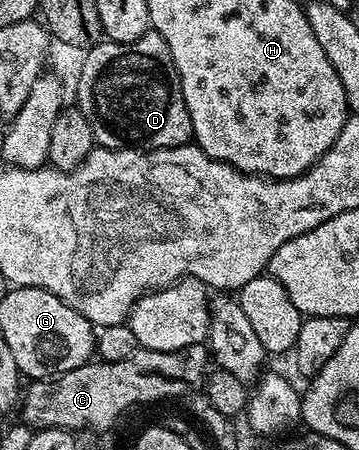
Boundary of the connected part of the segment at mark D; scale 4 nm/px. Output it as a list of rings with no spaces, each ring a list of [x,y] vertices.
[[[150,31],[131,43],[102,39],[82,57],[75,105],[87,115],[100,148],[170,149],[193,141],[191,115],[163,35]]]

